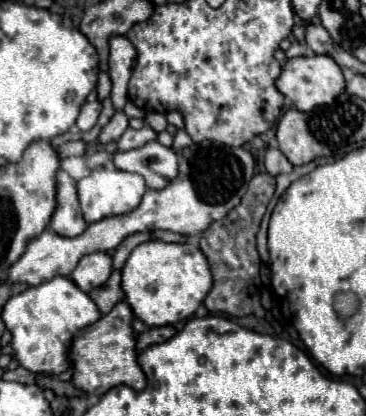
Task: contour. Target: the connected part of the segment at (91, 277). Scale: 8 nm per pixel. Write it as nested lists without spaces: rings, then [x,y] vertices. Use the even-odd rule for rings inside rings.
[[[94,252],[82,256],[70,278],[82,292],[88,294],[94,288],[102,286],[110,278],[110,274],[112,274],[112,258],[106,252]]]

